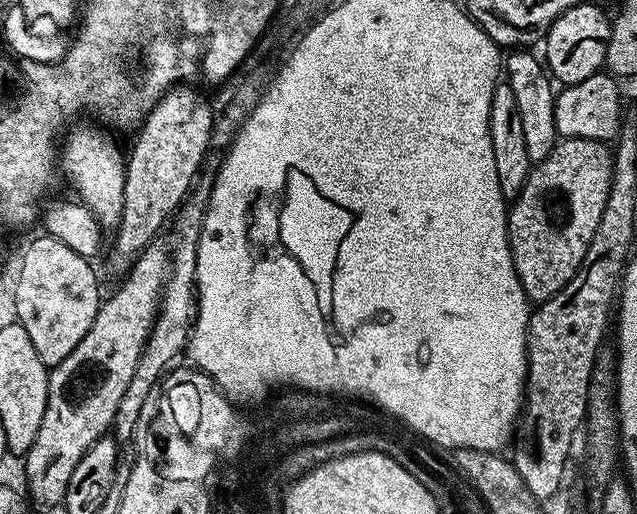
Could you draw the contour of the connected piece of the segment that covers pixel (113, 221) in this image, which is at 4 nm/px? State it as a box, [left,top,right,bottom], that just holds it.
[59,125,126,227]

